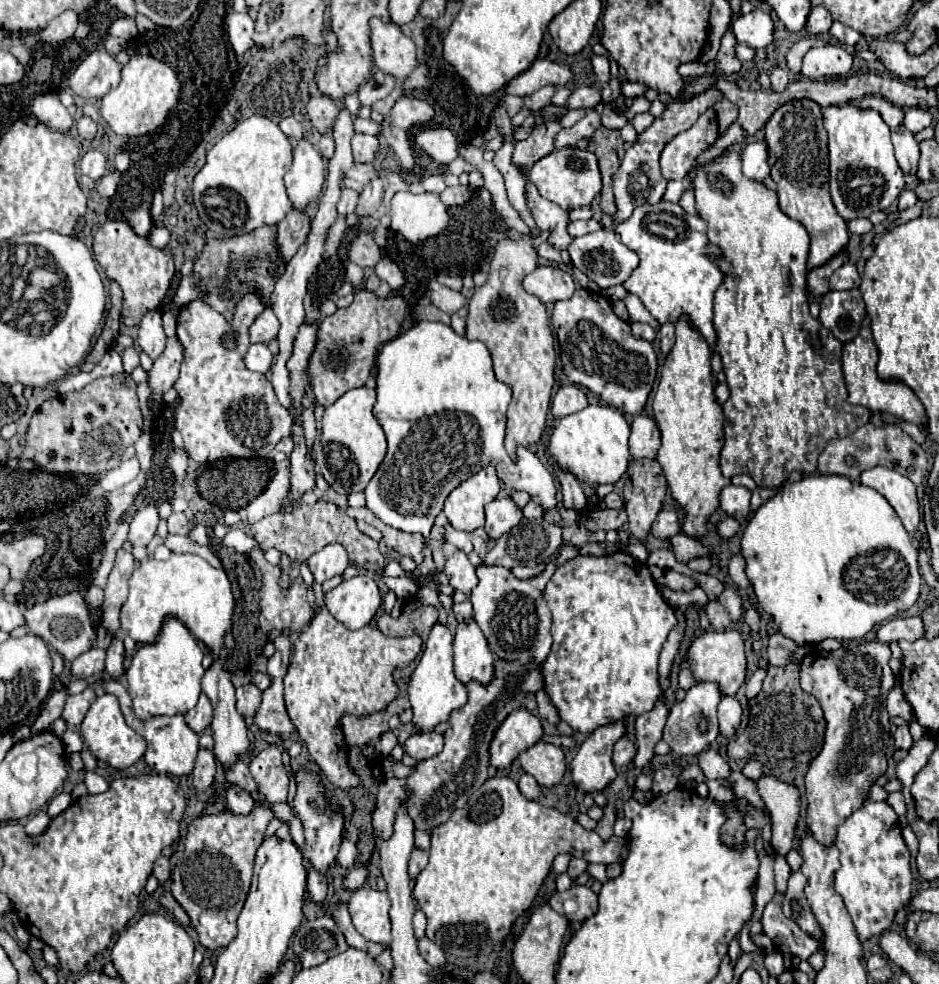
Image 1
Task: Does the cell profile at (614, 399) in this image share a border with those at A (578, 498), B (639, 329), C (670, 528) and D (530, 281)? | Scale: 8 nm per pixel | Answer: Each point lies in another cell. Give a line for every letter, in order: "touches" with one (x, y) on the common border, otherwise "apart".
A: apart
B: touches (636, 338)
C: apart
D: touches (569, 297)

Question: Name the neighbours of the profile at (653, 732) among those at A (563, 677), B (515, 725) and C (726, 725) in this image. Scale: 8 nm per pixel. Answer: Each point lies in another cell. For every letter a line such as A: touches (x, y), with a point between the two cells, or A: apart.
A: touches (651, 709)
B: apart
C: apart

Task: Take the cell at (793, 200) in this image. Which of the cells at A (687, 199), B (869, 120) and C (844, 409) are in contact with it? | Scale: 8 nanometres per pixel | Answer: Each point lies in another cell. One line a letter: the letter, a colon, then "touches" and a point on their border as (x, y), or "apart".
A: apart
B: touches (828, 169)
C: touches (799, 222)

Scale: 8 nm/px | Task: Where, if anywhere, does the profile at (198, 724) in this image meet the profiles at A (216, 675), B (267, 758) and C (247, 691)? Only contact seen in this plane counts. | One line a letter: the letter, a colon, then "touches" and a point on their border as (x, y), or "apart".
A: touches (211, 706)
B: apart
C: apart

